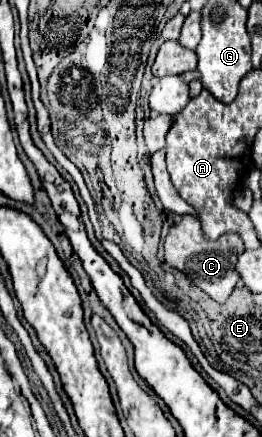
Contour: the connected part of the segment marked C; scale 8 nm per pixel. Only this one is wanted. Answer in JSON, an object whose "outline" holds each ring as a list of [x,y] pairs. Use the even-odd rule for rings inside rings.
{"outline":[[[183,215],[179,223],[171,225],[165,237],[165,263],[183,271],[199,289],[203,289],[217,303],[225,303],[225,299],[231,295],[239,279],[235,271],[235,263],[243,251],[245,247],[239,235],[227,233],[215,241],[207,241],[205,237],[201,237],[201,225],[193,215]]]}

